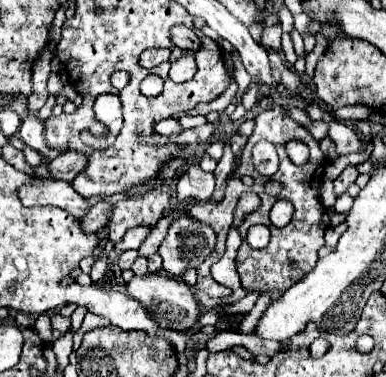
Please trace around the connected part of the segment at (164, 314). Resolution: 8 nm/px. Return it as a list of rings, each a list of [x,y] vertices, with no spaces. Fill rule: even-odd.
[[[147,273],[143,277],[133,277],[131,281],[125,283],[127,285],[127,295],[133,297],[135,301],[139,301],[147,315],[167,327],[167,329],[175,329],[175,331],[185,331],[193,325],[199,323],[199,315],[201,315],[201,309],[199,309],[199,303],[191,291],[191,287],[183,281],[183,279],[177,279],[177,277],[171,277],[167,273]]]

